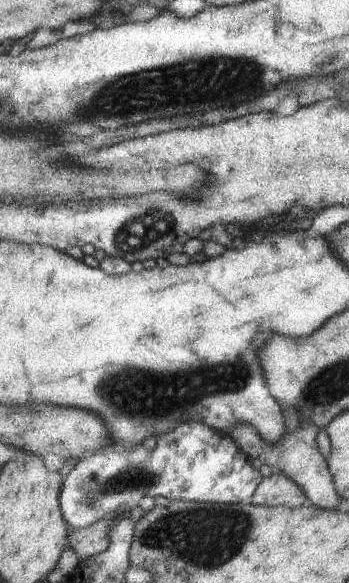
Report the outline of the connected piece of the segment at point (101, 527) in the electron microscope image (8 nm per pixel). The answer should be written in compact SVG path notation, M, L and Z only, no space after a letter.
M105 517L103 521L97 521L95 525L87 527L87 529L75 529L73 535L69 537L71 539L71 547L75 551L79 551L83 563L89 561L91 557L97 557L101 553L105 553L105 549L109 549L111 545L111 527L113 527L113 521L111 517Z

